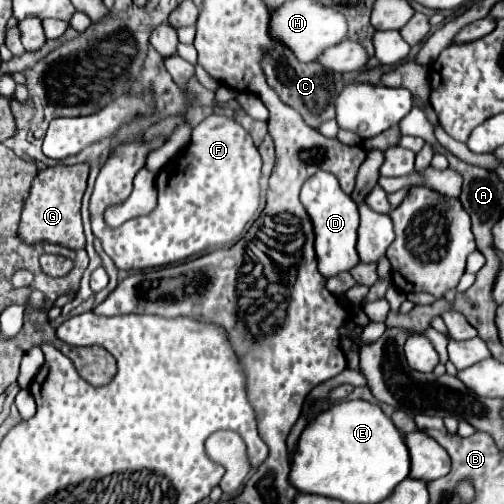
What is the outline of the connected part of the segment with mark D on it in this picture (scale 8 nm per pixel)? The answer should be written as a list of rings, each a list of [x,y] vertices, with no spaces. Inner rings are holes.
[[[316,172],[308,178],[300,192],[300,202],[306,208],[314,226],[314,250],[318,258],[318,270],[322,276],[330,278],[344,270],[352,270],[360,262],[356,254],[356,230],[358,230],[358,208],[348,194],[338,186],[338,180],[330,172]]]

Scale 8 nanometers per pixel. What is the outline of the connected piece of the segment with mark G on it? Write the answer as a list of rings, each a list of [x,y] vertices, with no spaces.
[[[86,162],[74,166],[52,166],[38,172],[32,182],[30,196],[24,202],[20,224],[18,224],[18,238],[24,244],[58,244],[70,250],[84,248],[84,232],[80,220],[80,202],[86,190],[90,166]]]

